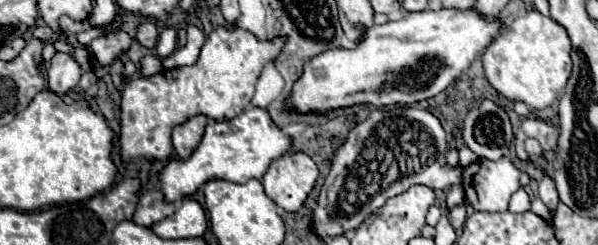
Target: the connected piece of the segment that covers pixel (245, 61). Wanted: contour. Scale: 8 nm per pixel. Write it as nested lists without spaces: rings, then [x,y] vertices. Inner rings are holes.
[[[217,26],[205,40],[199,60],[193,66],[181,66],[173,70],[163,70],[151,78],[137,78],[127,80],[121,96],[121,156],[123,160],[135,160],[139,156],[143,158],[155,158],[155,160],[167,160],[171,156],[173,144],[171,144],[171,132],[177,124],[183,124],[191,116],[203,114],[213,120],[229,120],[235,118],[245,110],[245,106],[251,104],[251,98],[255,94],[255,84],[265,68],[265,64],[273,62],[285,46],[285,36],[277,36],[273,40],[259,40],[255,34],[241,26]]]

